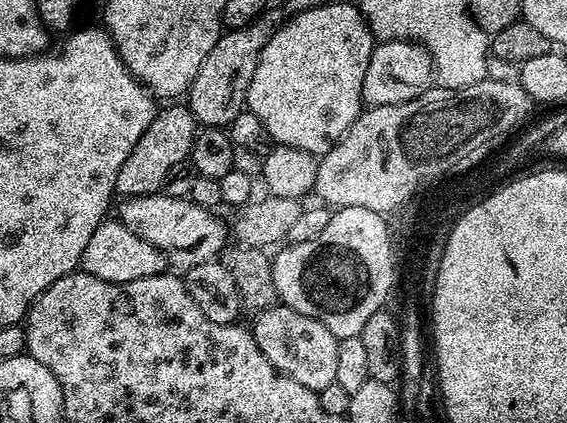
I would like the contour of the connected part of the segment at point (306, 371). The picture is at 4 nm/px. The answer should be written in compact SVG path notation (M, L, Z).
M277 306L266 308L259 313L256 325L251 325L252 337L258 342L258 350L266 354L266 358L281 376L294 378L294 382L302 382L312 392L326 390L326 386L335 384L334 374L338 371L338 340L322 322L310 318L306 314L298 314L298 310Z

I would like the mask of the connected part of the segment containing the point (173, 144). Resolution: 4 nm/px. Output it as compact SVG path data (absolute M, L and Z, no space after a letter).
M172 102L169 108L161 107L152 117L150 126L126 154L126 162L122 162L122 170L118 170L116 192L125 196L150 196L161 191L166 173L173 166L185 163L191 157L192 143L198 131L194 114L180 102Z

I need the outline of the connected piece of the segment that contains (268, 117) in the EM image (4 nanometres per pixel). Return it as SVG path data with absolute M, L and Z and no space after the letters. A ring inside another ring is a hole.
M321 3L318 8L295 13L284 25L277 27L268 37L266 46L260 51L258 66L250 82L247 111L258 114L262 126L276 144L294 146L323 154L335 146L340 137L350 130L365 107L362 98L362 82L366 78L366 66L370 66L370 54L374 47L374 37L355 3Z

